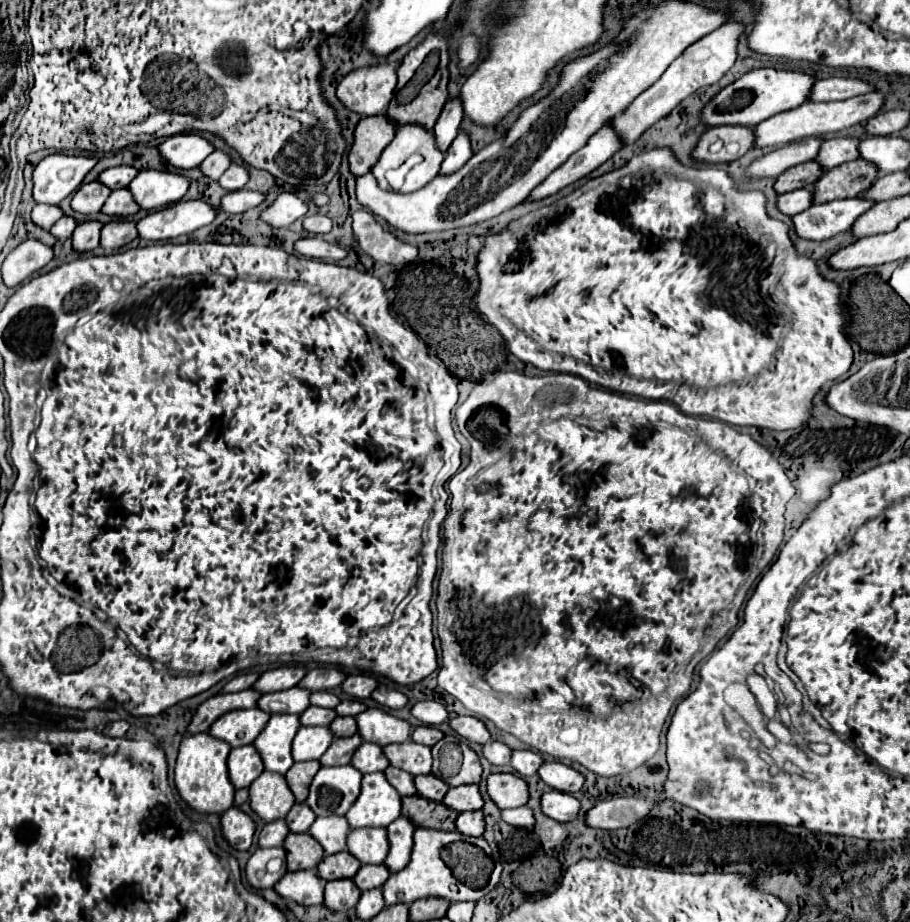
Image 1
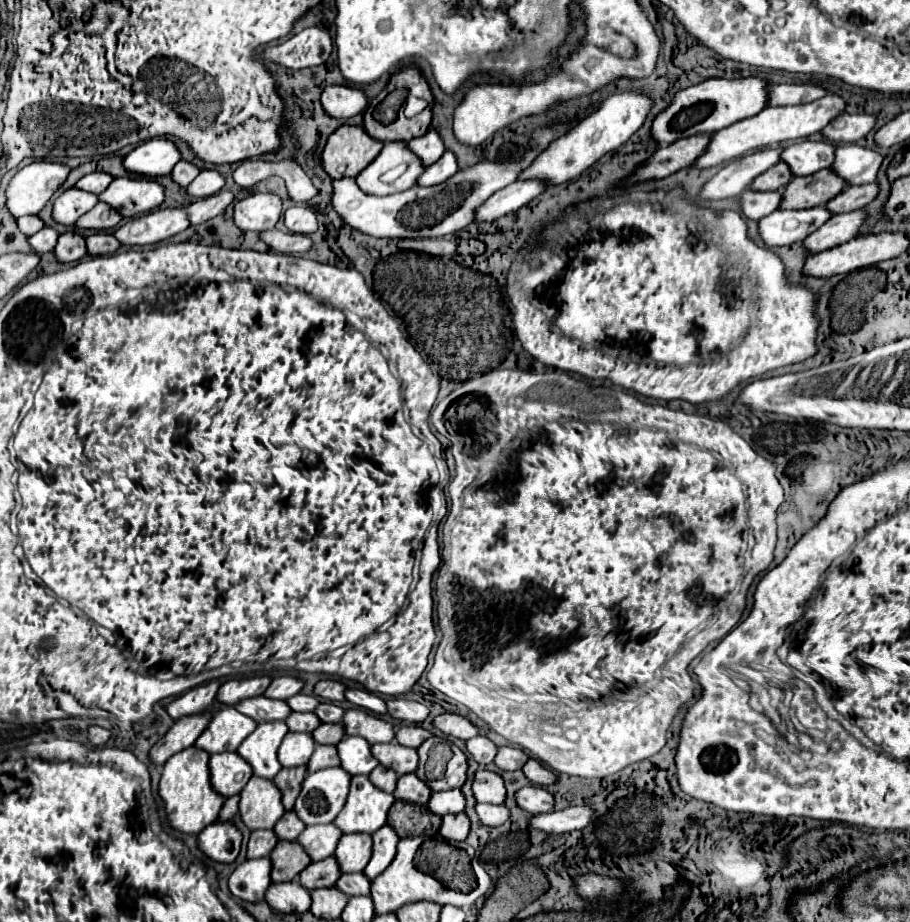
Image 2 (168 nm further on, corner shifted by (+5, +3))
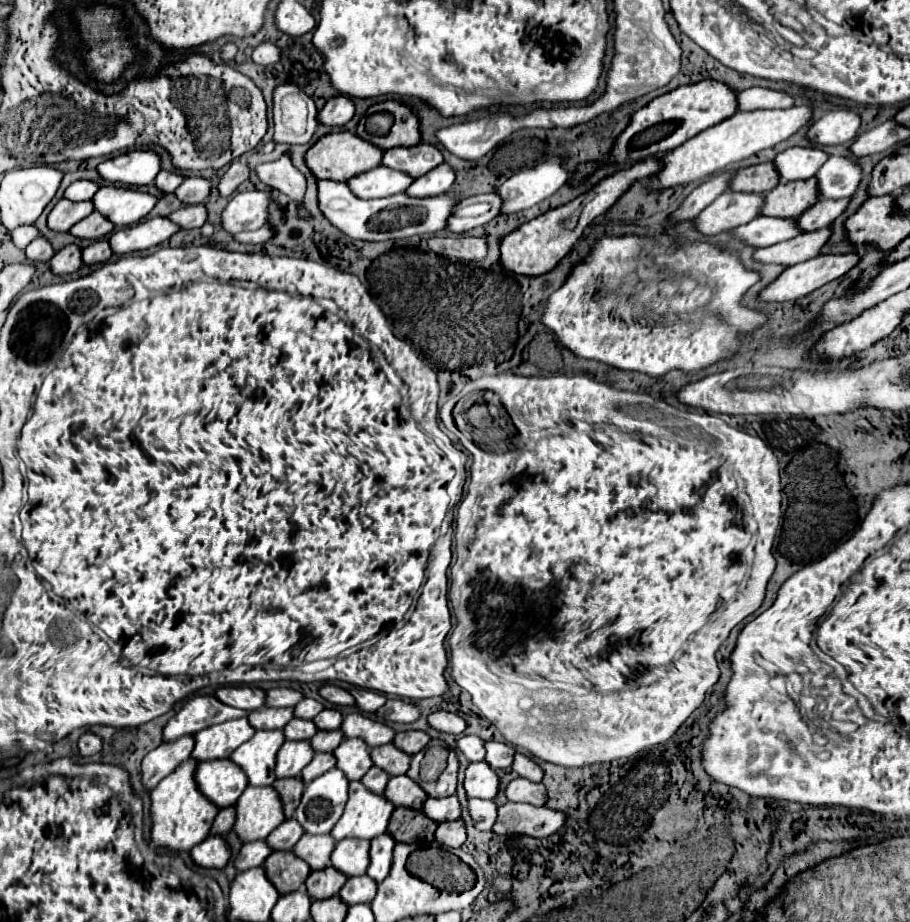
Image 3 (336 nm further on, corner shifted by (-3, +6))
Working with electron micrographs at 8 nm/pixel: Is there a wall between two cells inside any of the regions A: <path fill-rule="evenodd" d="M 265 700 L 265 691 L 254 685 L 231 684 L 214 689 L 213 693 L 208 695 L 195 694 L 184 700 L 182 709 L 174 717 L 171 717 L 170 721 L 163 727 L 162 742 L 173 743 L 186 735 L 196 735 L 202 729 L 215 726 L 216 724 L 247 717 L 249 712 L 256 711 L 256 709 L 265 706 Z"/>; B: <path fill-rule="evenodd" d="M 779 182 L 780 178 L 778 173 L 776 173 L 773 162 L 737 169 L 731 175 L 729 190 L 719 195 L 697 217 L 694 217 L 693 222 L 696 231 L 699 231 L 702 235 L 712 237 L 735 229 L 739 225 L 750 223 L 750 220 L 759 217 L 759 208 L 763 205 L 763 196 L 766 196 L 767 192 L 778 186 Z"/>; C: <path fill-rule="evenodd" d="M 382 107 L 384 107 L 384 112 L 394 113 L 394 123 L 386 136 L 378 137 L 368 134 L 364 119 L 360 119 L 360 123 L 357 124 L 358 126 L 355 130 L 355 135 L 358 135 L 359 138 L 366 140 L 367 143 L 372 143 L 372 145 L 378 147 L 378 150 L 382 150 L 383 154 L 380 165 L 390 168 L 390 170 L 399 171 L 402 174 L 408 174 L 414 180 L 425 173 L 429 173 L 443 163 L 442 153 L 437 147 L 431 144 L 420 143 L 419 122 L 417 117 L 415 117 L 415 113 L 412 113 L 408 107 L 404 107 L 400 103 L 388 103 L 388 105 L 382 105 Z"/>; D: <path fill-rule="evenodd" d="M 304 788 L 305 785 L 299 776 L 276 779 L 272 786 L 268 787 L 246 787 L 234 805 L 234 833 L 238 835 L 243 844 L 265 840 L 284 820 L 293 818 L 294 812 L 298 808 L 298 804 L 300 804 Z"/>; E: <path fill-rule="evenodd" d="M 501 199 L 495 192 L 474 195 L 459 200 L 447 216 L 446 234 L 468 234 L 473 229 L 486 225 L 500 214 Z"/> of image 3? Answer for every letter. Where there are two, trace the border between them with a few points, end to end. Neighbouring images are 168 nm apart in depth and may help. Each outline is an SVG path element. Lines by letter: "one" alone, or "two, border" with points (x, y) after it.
A: two, border (211, 693), (222, 702), (248, 712)
B: two, border (729, 190), (746, 192), (763, 195)
C: two, border (419, 143), (411, 146), (396, 146), (383, 152)
D: two, border (270, 786), (278, 795), (285, 819)
E: one

